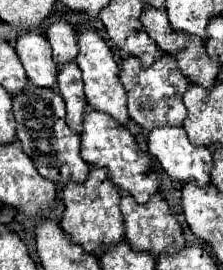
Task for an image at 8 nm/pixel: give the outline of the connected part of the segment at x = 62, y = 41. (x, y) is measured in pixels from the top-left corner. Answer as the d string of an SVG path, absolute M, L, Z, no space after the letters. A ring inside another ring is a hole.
M54 16L52 24L46 28L46 36L48 36L48 42L50 42L52 52L54 52L54 62L58 66L62 66L64 62L76 60L78 46L76 46L74 26L70 26L64 18Z

